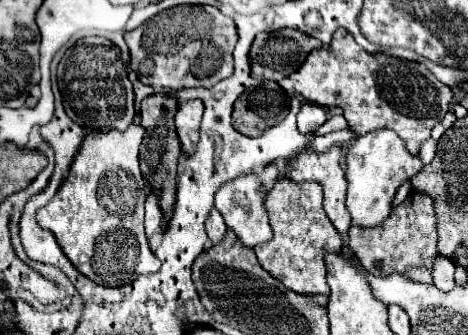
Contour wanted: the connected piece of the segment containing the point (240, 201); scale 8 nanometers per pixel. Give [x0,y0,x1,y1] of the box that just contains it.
[216,172,278,248]

